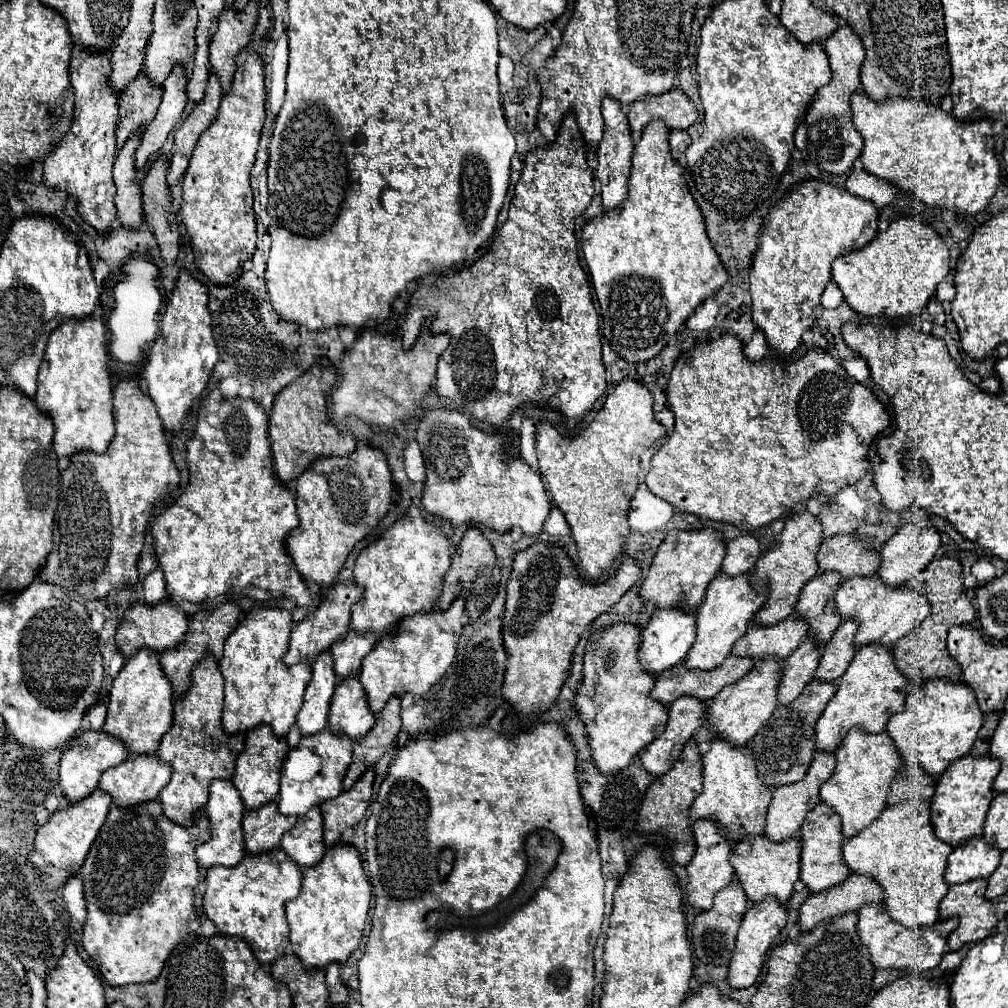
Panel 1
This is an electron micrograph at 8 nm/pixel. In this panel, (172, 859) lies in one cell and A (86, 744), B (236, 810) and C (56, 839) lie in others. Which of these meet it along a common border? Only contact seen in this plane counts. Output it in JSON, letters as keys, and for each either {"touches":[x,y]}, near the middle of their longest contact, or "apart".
{"A":"apart","B":{"touches":[205,841]},"C":{"touches":[95,837]}}

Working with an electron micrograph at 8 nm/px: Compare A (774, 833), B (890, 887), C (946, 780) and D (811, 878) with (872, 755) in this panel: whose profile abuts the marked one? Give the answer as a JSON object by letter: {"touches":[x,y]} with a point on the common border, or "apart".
{"A":{"touches":[828,778]},"B":{"touches":[867,825]},"C":"apart","D":{"touches":[837,814]}}

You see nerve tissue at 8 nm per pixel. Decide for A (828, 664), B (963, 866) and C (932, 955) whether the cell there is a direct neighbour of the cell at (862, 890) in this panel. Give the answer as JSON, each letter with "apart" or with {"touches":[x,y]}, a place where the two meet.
{"A":"apart","B":"apart","C":{"touches":[869,903]}}

